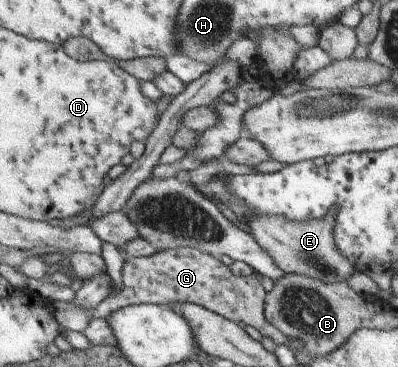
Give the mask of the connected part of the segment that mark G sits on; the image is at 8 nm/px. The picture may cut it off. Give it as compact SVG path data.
M180 246L174 249L163 249L146 257L126 258L122 263L120 274L123 281L120 291L106 296L94 309L74 307L64 301L51 301L56 321L64 329L82 333L90 319L106 319L106 315L110 315L112 311L120 307L136 304L168 306L170 303L178 305L188 301L237 325L243 323L244 326L254 327L260 335L268 337L274 345L284 345L284 347L290 345L287 337L264 319L265 293L260 284L260 277L255 273L247 276L235 275L219 260L218 256L212 256L194 247Z

